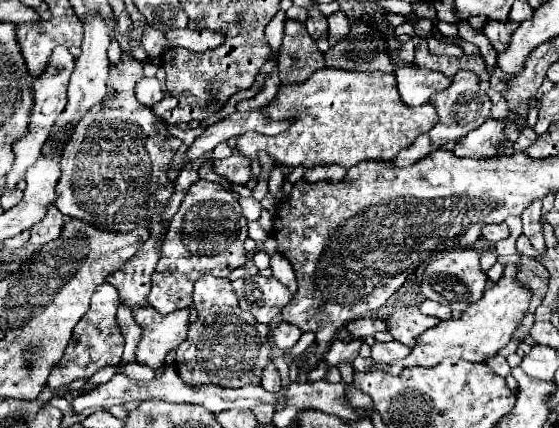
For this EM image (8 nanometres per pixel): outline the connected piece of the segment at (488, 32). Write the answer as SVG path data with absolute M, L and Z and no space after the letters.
M509 20L507 22L487 22L481 32L489 38L489 42L495 46L497 52L505 52L509 48L511 36L517 26L519 26L517 22L509 22Z

